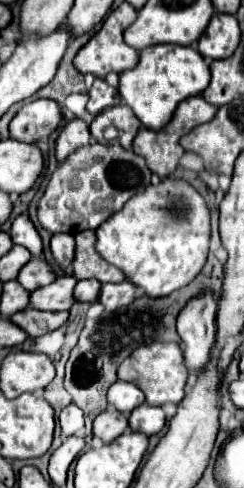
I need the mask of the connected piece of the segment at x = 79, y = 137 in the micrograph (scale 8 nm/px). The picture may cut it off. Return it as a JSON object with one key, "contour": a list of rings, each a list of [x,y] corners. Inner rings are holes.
{"contour":[[[72,120],[70,124],[64,126],[64,130],[60,132],[58,140],[56,140],[56,158],[58,162],[66,160],[66,156],[70,156],[72,152],[76,152],[78,148],[90,144],[90,130],[84,124],[84,120]]]}

